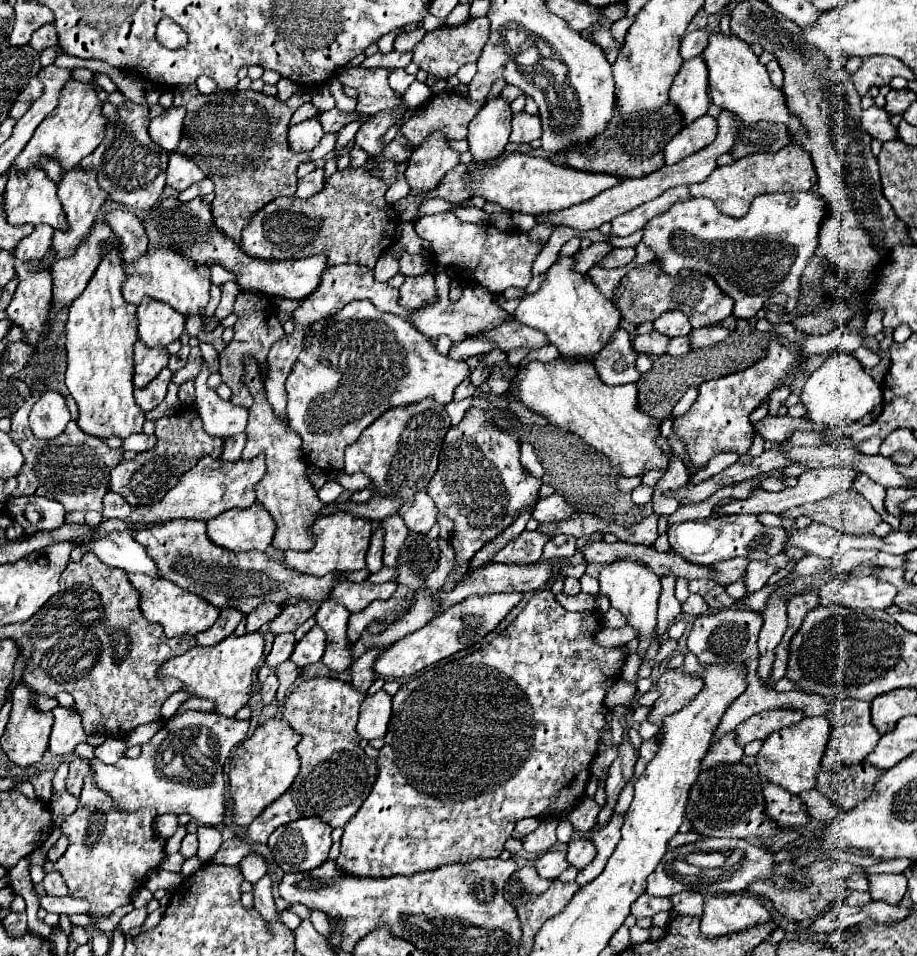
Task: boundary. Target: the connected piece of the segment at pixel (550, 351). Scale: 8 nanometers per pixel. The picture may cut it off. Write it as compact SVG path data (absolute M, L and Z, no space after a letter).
M553 344L545 345L544 347L531 351L521 362L521 365L524 366L527 362L531 360L539 360L541 362L550 362L555 358L559 357L560 354Z

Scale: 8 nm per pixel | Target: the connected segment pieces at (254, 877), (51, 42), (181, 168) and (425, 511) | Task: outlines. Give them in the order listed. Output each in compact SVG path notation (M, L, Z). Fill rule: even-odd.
M249 854L245 856L241 862L239 862L239 868L241 868L241 874L247 882L255 884L259 882L259 878L265 876L267 872L267 866L265 866L265 860L259 856L259 854Z
M45 24L39 30L35 30L29 44L35 50L43 50L43 48L49 48L49 46L57 46L57 34L55 34L53 24Z
M171 152L169 154L169 166L167 166L167 186L181 192L189 188L195 182L201 182L207 174L199 168L199 164L189 158L183 152Z
M423 490L415 494L413 506L403 514L403 520L411 532L429 532L431 526L437 522L437 506L431 496Z

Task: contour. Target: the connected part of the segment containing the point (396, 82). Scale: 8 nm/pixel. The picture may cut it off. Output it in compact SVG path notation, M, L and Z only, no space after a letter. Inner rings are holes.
M401 68L389 70L389 84L391 84L391 88L397 90L399 94L403 94L403 92L409 88L411 82L415 82L415 76L413 76L413 74L407 74L407 72L401 70Z

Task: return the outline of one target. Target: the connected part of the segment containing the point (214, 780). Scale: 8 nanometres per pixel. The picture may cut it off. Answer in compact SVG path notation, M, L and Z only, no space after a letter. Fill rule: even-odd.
M189 710L167 720L165 726L141 746L141 754L137 758L123 756L113 766L93 758L91 772L95 784L107 792L121 810L135 812L151 806L157 814L189 814L199 824L217 826L223 822L225 814L223 766L229 752L247 736L247 730L249 720ZM165 750L173 752L169 762L165 762Z

